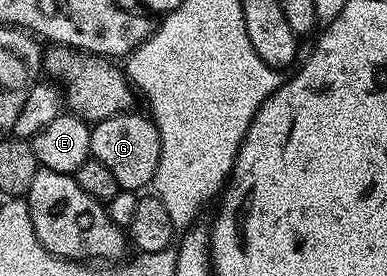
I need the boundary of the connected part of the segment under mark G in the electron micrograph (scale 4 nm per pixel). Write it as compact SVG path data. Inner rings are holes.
M135 114L114 115L94 124L91 127L91 158L101 161L101 165L105 165L105 169L109 169L113 173L119 190L139 193L152 186L157 173L157 161L161 157L161 137L159 131L155 128L155 122L151 118L146 114Z

